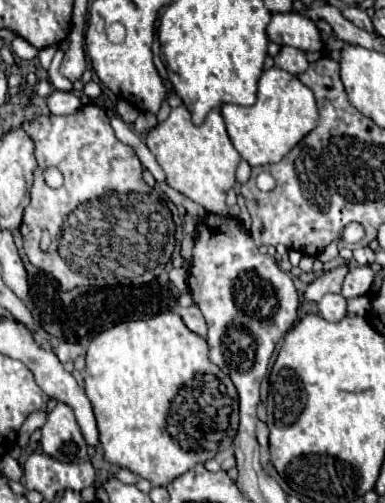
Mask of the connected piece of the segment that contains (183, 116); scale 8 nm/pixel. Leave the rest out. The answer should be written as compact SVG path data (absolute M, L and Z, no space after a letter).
M184 105L170 111L168 119L158 123L146 135L146 147L156 157L158 165L164 169L166 183L202 205L210 213L226 213L226 193L236 183L234 171L240 161L238 151L234 149L222 115L218 109L212 109L202 125L192 125L190 113Z

